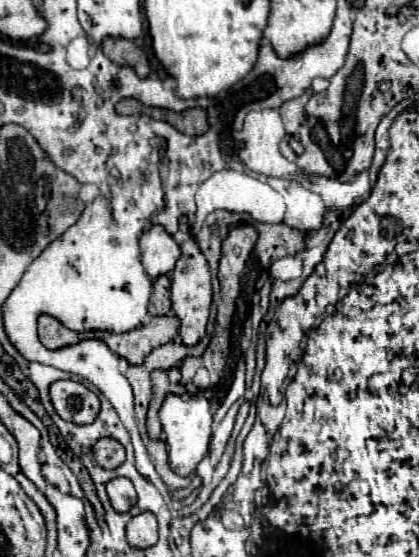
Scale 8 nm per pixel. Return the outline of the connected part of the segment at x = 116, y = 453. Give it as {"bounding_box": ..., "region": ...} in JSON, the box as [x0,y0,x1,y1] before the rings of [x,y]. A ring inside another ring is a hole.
{"bounding_box":[92,436,124,468],"region":[[[104,436],[100,438],[94,446],[92,446],[92,454],[96,458],[96,462],[102,466],[102,468],[118,468],[122,462],[124,462],[124,448],[122,444],[118,444],[118,440],[110,438],[110,436]]]}

